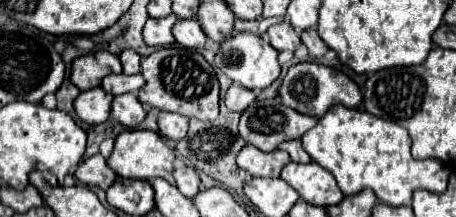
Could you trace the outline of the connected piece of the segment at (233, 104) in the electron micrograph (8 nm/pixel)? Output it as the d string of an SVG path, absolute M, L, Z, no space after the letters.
M232 85L232 87L226 91L224 103L226 103L226 107L228 107L230 111L244 111L254 99L256 99L254 91L242 89L242 85Z

